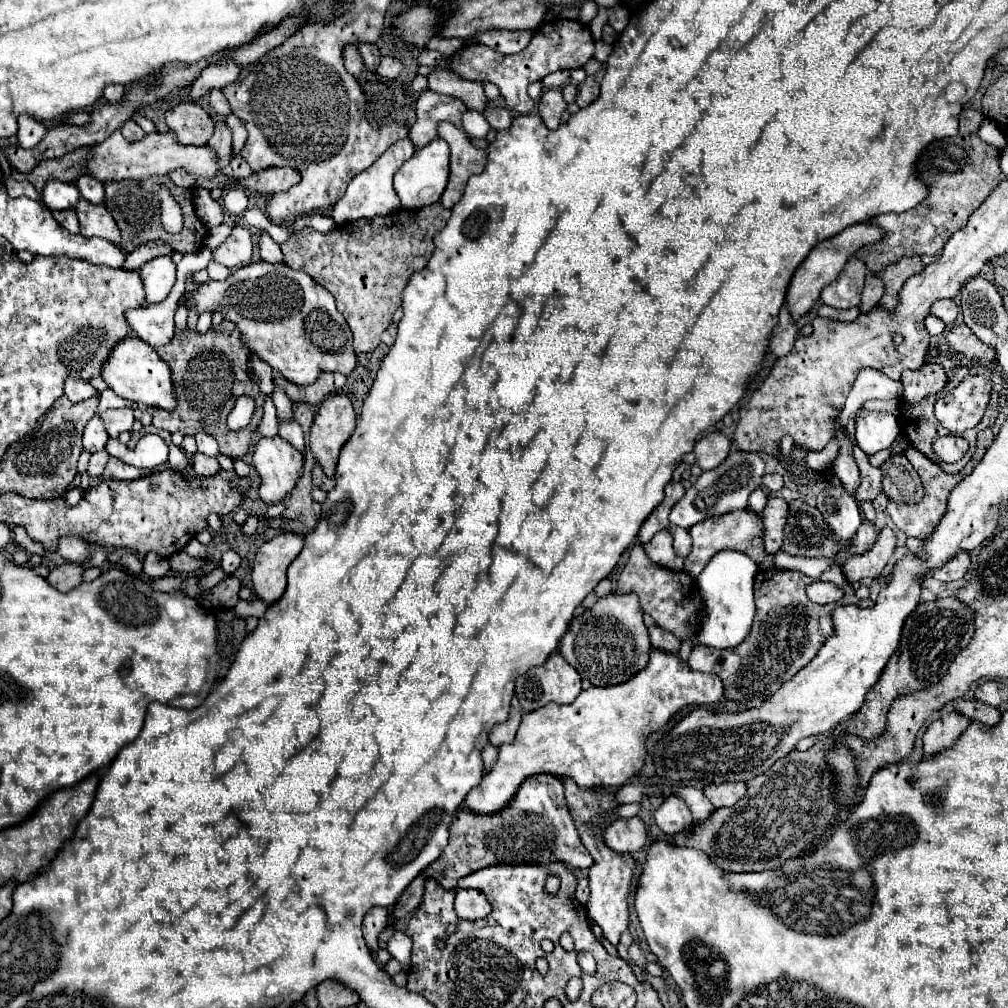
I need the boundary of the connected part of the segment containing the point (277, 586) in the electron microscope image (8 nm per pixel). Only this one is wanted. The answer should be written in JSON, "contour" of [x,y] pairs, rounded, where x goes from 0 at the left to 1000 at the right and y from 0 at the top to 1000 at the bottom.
{"contour":[[[278,530],[256,544],[250,563],[250,579],[256,593],[270,599],[282,589],[284,565],[298,550],[300,542],[298,530]]]}

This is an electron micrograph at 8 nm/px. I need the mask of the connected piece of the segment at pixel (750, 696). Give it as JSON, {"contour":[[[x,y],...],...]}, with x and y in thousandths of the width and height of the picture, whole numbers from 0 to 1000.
{"contour":[[[764,563],[764,565],[754,565],[750,569],[750,577],[748,577],[748,585],[750,585],[750,615],[746,621],[746,627],[742,631],[742,635],[738,635],[738,639],[726,643],[726,645],[708,645],[708,643],[688,643],[683,659],[687,661],[687,665],[694,665],[694,667],[710,667],[716,673],[718,679],[718,690],[724,694],[732,694],[736,696],[740,702],[750,702],[754,700],[758,694],[762,694],[762,690],[766,690],[780,675],[784,675],[794,663],[798,663],[813,645],[813,641],[817,639],[817,635],[825,629],[825,613],[823,607],[825,603],[829,603],[833,597],[829,599],[808,599],[804,597],[804,593],[800,591],[800,581],[806,579],[808,575],[798,571],[796,567],[790,565],[774,565],[774,563]]]}

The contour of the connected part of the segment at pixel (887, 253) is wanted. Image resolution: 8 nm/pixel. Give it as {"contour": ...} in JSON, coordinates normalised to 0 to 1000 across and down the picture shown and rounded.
{"contour":[[[956,107],[952,113],[952,127],[954,127],[952,133],[929,139],[929,143],[925,141],[915,149],[909,167],[913,179],[921,187],[921,194],[917,196],[917,200],[913,200],[901,210],[869,214],[859,220],[859,222],[869,222],[877,230],[877,236],[873,240],[855,244],[849,250],[849,256],[853,256],[863,270],[867,272],[875,270],[879,264],[891,260],[897,254],[931,252],[937,246],[938,238],[948,228],[954,228],[958,224],[962,212],[998,177],[990,167],[992,149],[976,143],[970,137],[970,127],[974,119],[976,119],[974,111]]]}

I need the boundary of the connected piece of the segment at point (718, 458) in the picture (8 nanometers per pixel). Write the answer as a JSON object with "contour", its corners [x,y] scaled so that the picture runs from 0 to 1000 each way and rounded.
{"contour":[[[704,429],[696,433],[688,442],[690,462],[696,466],[706,466],[718,458],[718,454],[724,448],[724,437],[716,429]]]}

